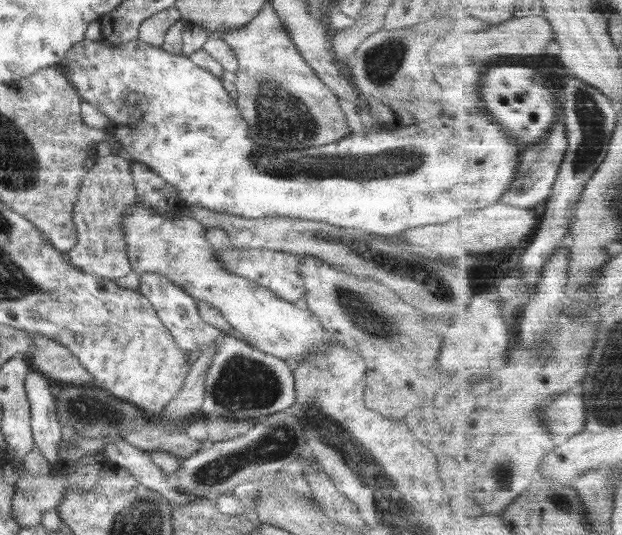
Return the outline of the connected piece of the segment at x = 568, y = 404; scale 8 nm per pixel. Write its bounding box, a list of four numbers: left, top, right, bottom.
[543,390,588,440]

